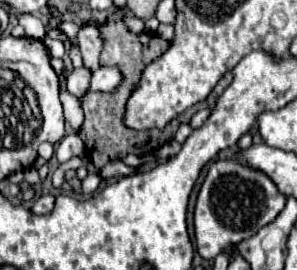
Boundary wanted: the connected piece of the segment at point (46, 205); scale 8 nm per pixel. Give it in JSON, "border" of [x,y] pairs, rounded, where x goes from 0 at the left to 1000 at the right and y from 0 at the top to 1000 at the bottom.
{"border":[[[145,722],[145,730],[131,730],[118,752],[111,752],[111,767],[104,767],[104,789],[118,789],[118,796],[152,796],[152,789],[165,789],[172,774],[178,774],[178,722]]]}

